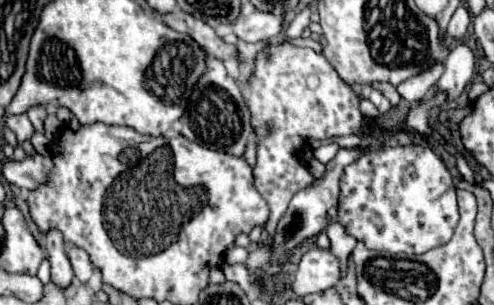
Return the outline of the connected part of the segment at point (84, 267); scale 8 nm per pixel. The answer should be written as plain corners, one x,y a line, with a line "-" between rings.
73,247
67,251
69,259
71,259
71,265
73,265
73,271
75,271
75,279
81,281
81,283
87,283
93,275
93,267
91,267
91,261
89,261
89,255
85,249
79,249
79,247

